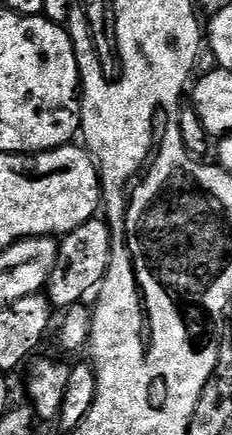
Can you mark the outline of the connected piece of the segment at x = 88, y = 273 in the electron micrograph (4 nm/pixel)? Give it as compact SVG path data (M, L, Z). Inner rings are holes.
M96 217L85 221L85 225L81 225L70 235L62 236L59 261L47 282L45 294L56 308L66 309L82 304L83 298L102 284L110 267L111 229L106 218Z

